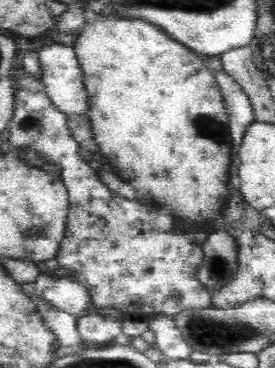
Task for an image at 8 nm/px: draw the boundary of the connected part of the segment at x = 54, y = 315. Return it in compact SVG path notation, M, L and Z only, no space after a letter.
M37 298L35 302L43 320L45 320L47 325L51 326L51 330L59 336L59 344L63 346L73 346L82 343L76 332L77 316L65 313L41 298Z

